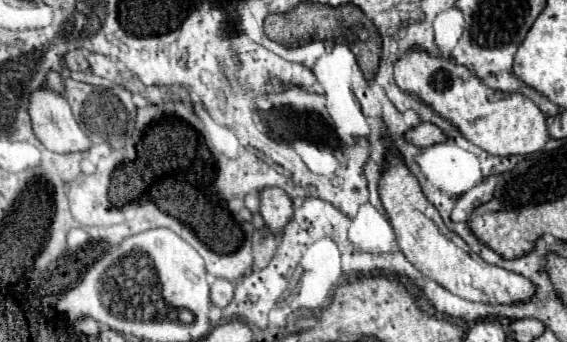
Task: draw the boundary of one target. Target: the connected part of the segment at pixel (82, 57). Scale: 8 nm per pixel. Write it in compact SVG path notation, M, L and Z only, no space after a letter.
M70 50L64 54L64 62L68 64L70 70L88 70L88 62L86 62L86 50Z

